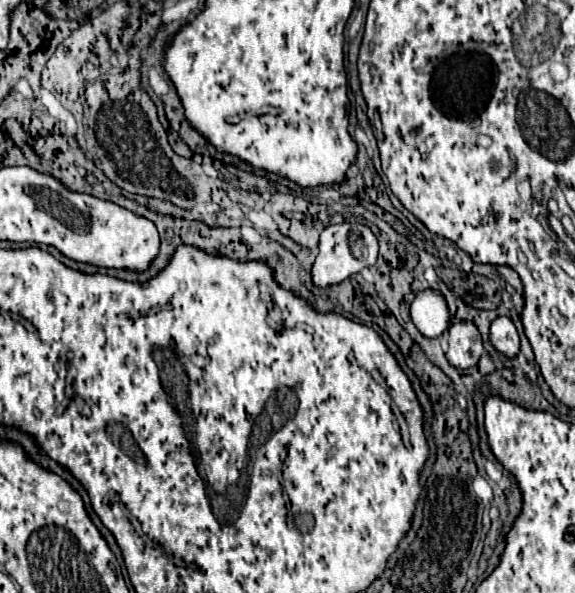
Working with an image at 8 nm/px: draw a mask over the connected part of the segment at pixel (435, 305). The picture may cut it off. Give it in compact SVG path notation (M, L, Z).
M423 291L411 303L411 319L421 335L439 337L449 327L449 311L445 299L437 291Z

